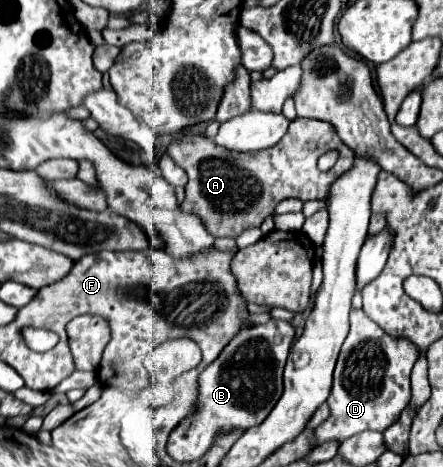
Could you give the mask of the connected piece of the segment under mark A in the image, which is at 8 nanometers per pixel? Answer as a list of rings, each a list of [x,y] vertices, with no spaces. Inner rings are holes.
[[[314,119],[292,121],[286,135],[276,145],[258,153],[234,153],[214,145],[214,139],[184,133],[168,147],[168,155],[188,173],[182,209],[202,217],[214,237],[230,239],[236,239],[246,229],[260,227],[266,217],[274,215],[274,207],[282,199],[328,201],[332,183],[350,171],[354,163],[354,153],[334,137],[334,131],[324,121]],[[332,149],[338,151],[336,165],[328,171],[320,171],[318,157]]]

